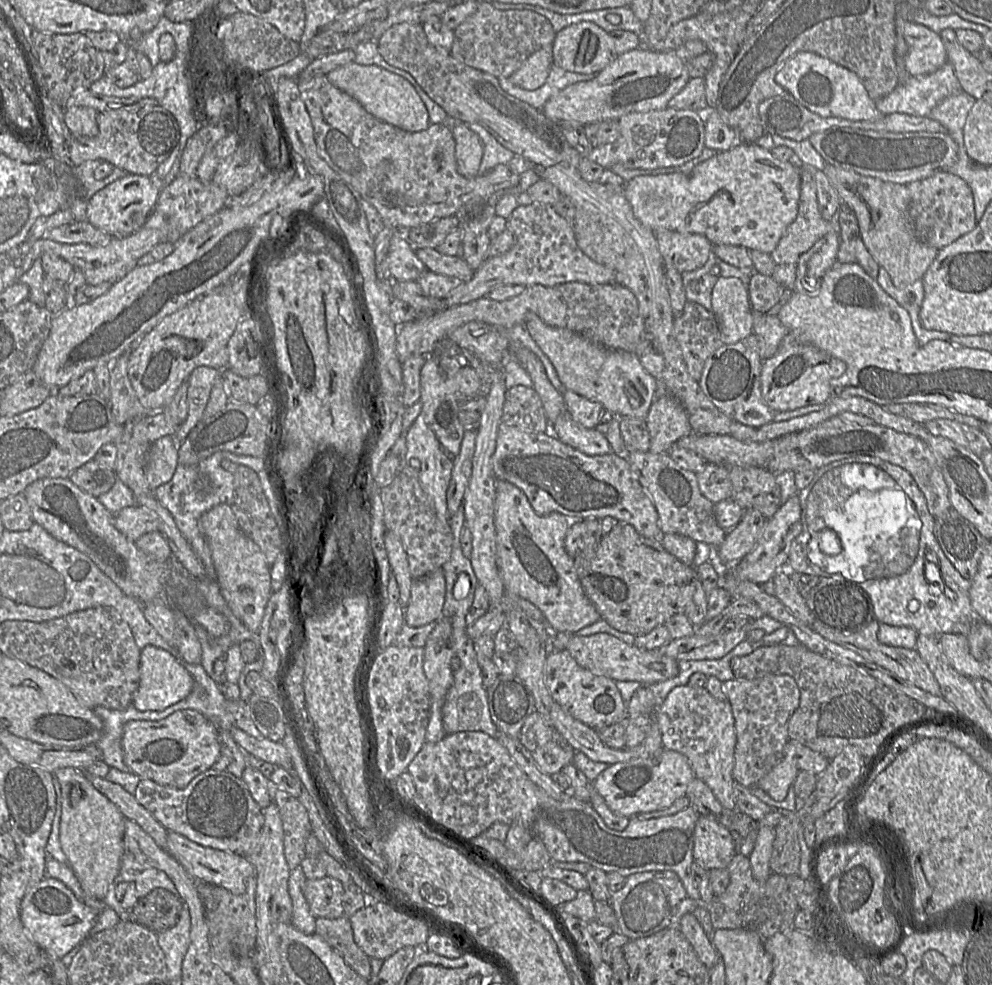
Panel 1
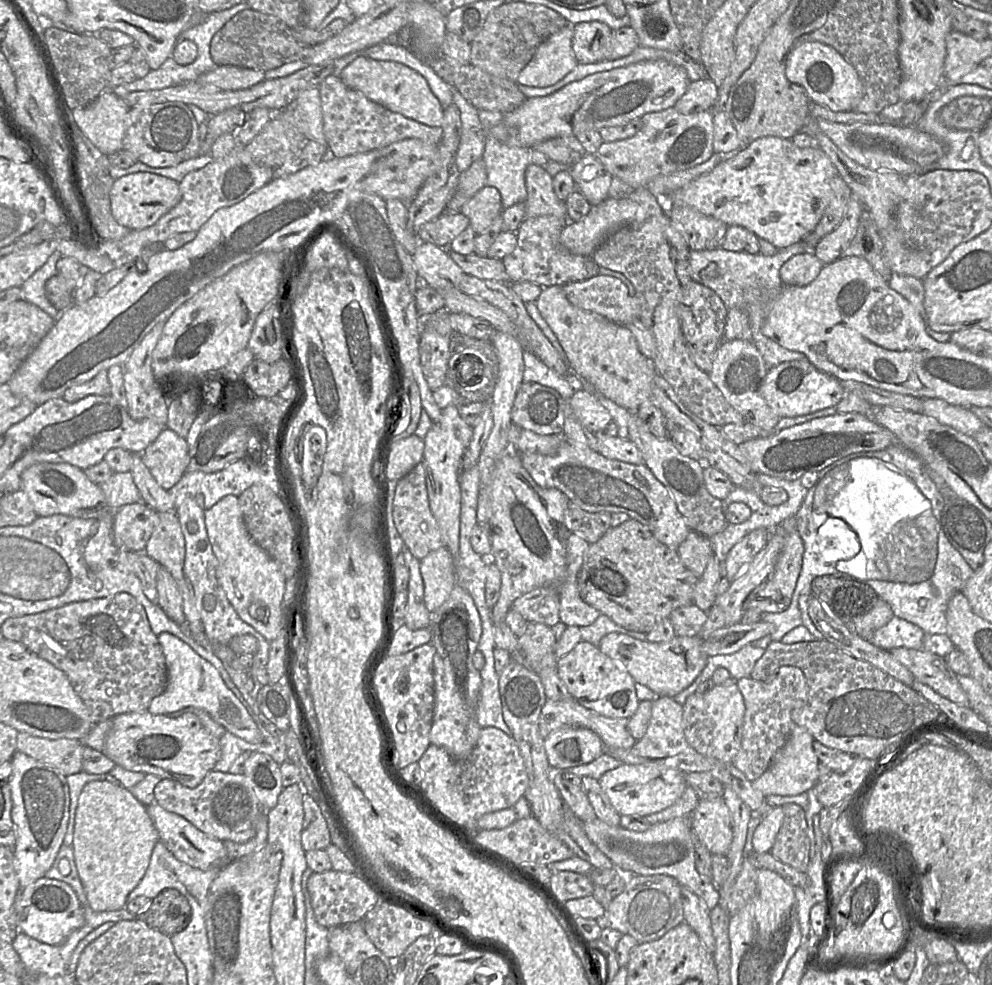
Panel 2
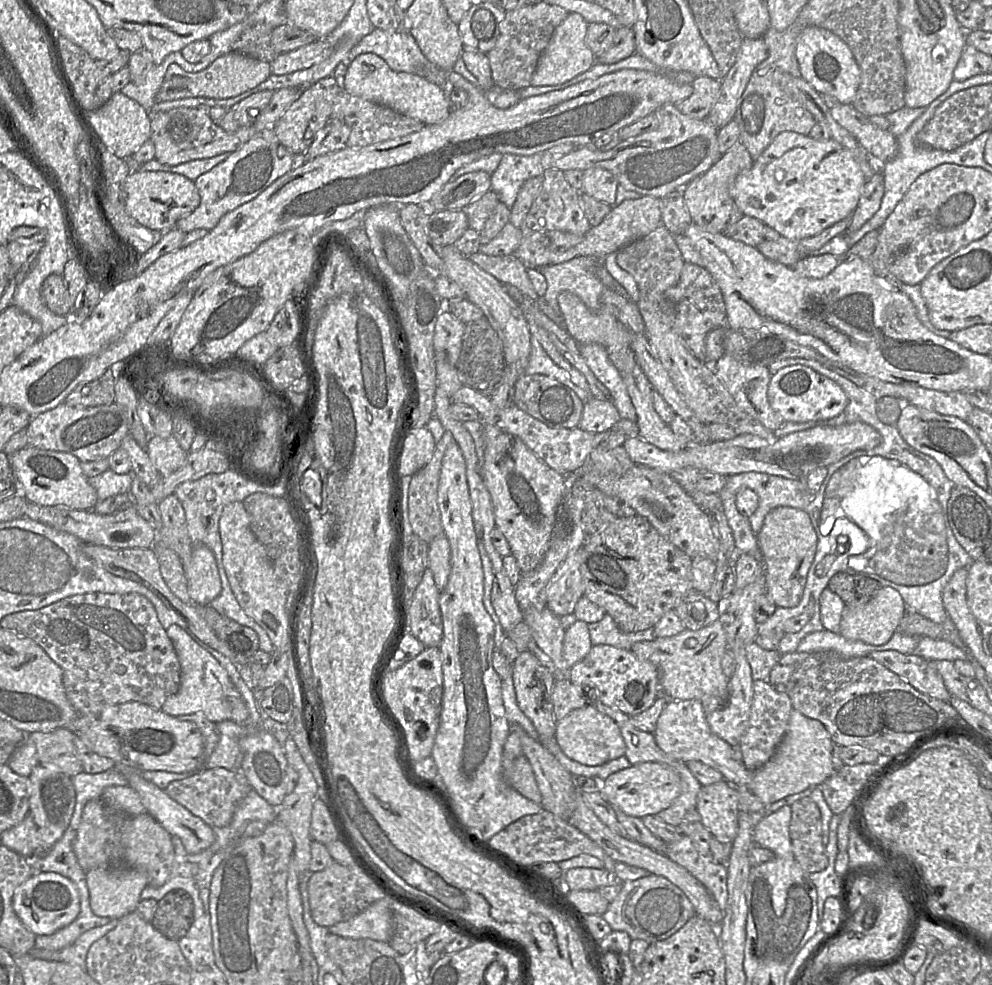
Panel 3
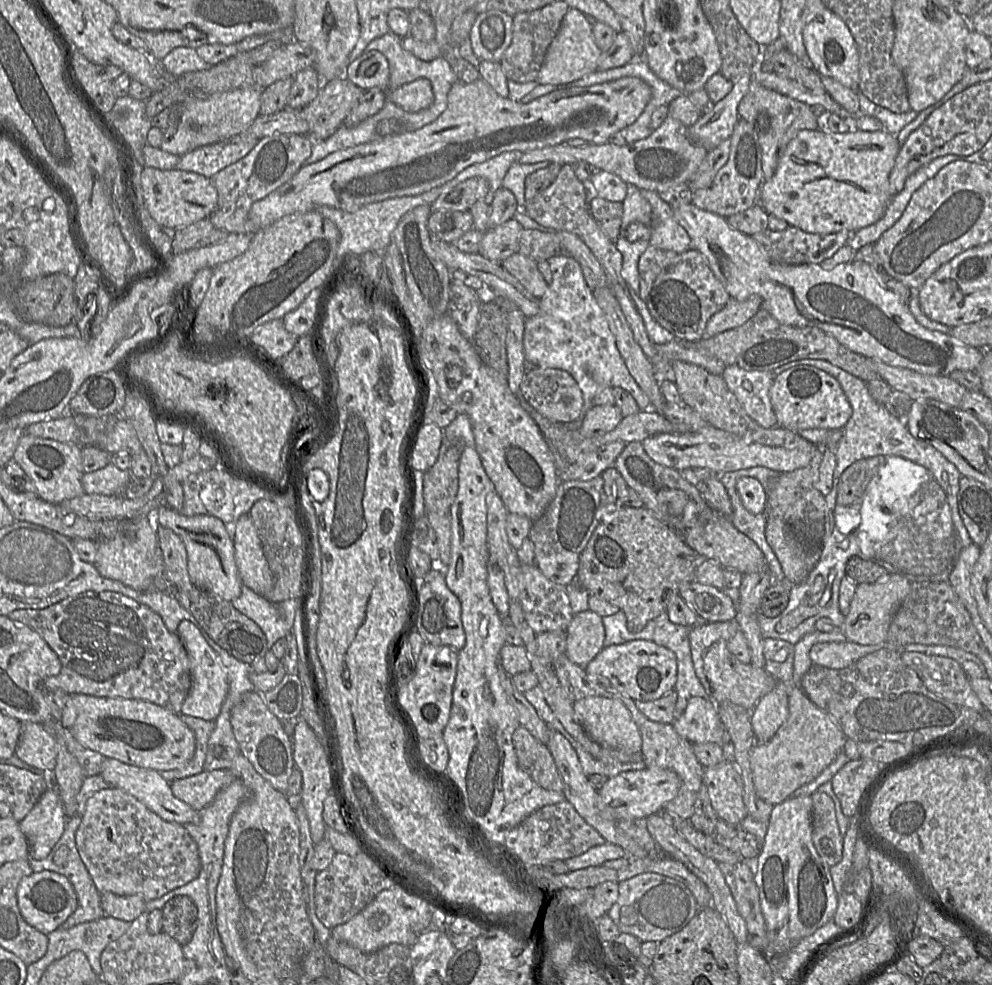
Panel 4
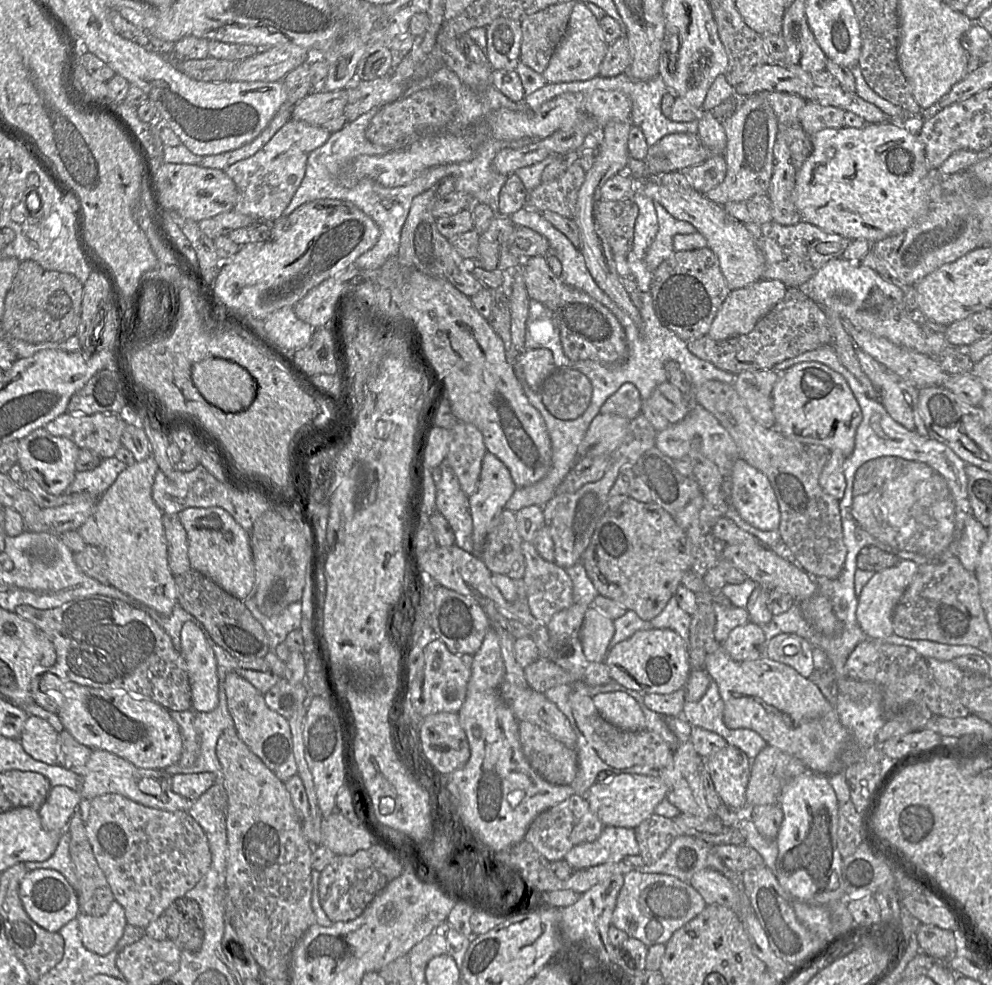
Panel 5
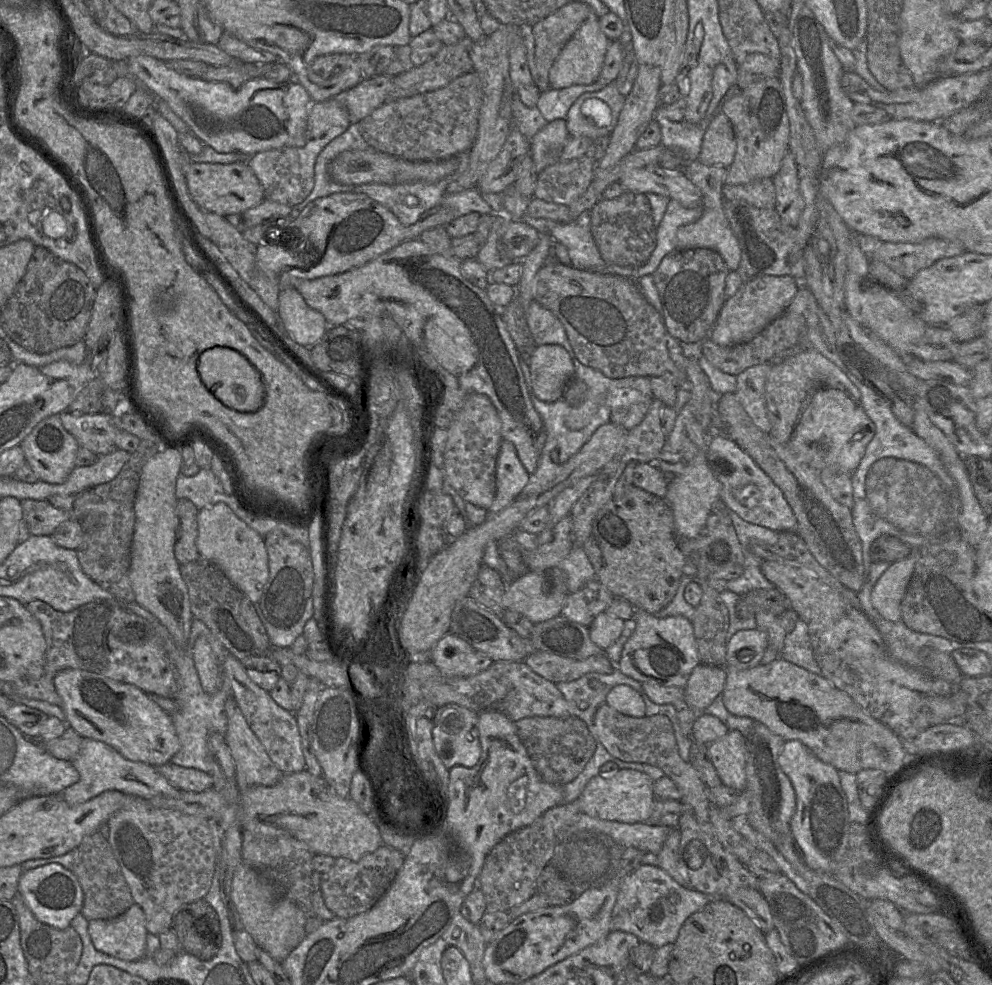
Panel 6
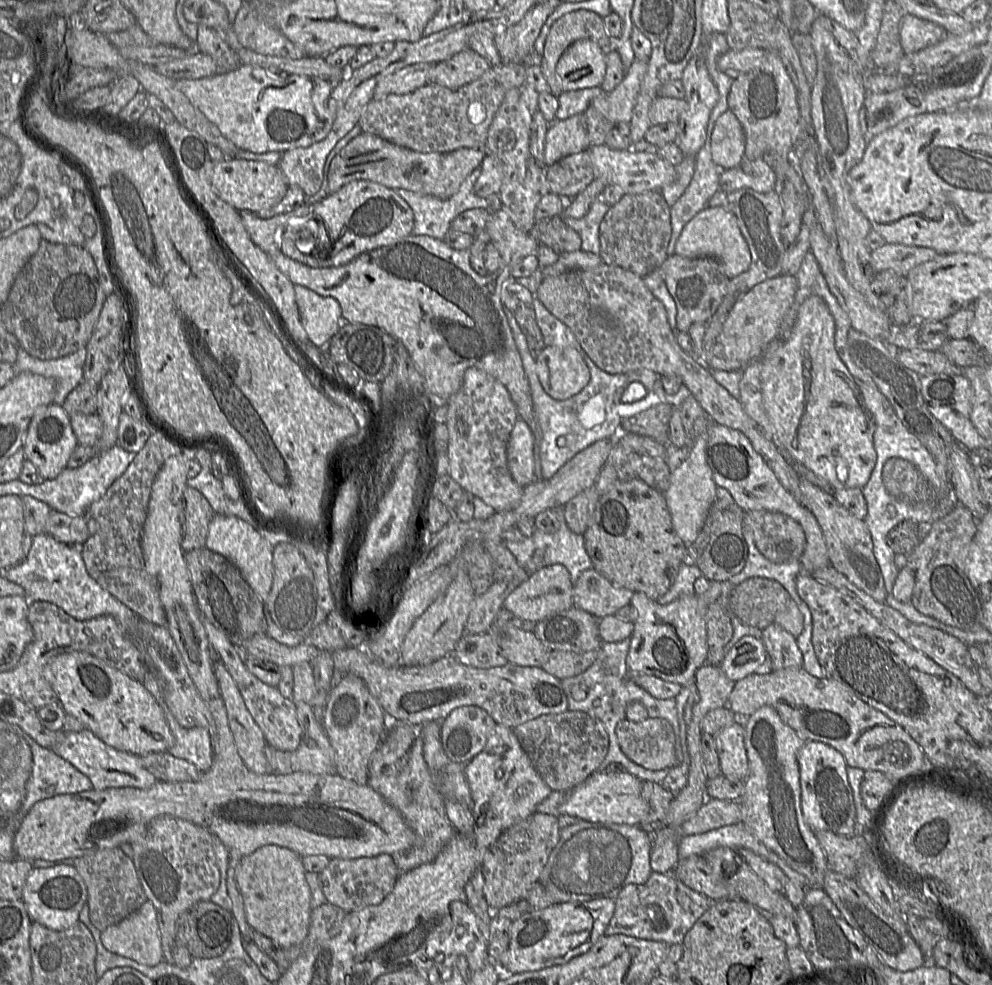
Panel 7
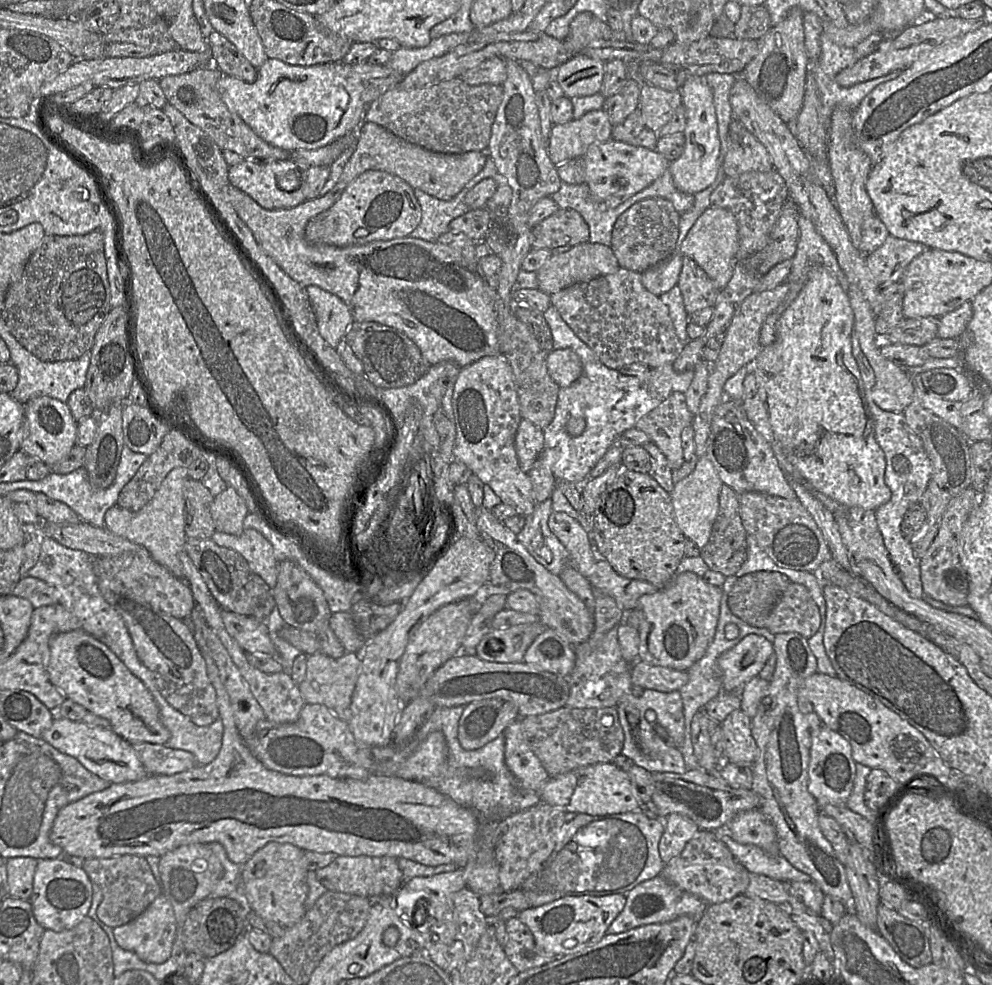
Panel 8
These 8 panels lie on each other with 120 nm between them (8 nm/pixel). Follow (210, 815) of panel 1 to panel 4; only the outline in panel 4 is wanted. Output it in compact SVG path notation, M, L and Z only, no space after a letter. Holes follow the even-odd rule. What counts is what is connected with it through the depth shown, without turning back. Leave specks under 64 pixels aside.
M230 769L203 771L172 782L171 789L176 798L200 812L236 778Z

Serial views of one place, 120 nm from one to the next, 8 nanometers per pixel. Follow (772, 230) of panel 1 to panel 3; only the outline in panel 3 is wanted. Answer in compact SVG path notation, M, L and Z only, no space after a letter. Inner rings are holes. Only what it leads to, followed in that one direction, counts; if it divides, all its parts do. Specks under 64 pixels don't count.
M783 132L776 136L764 152L754 160L752 167L748 171L740 174L735 179L732 188L732 198L743 215L751 216L760 220L765 226L769 226L776 230L782 237L791 240L812 237L821 233L833 224L851 217L857 207L861 190L867 182L867 178L860 168L860 161L868 160L869 156L870 155L860 146L856 149L850 150L831 138L826 141L817 141L810 138L808 135L795 132Z

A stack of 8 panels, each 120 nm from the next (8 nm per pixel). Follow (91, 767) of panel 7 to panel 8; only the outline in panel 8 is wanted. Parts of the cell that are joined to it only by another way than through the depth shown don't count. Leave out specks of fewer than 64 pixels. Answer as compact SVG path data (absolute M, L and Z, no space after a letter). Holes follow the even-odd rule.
M56 717L41 738L60 752L74 757L87 770L112 784L138 781L149 775L131 743L111 729Z

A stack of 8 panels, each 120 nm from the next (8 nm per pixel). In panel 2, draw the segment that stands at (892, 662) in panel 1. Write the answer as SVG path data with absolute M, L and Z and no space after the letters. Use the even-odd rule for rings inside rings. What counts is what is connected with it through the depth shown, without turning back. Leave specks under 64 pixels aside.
M894 648L887 650L921 682L950 701L969 707L969 699L948 667L945 658L924 649Z

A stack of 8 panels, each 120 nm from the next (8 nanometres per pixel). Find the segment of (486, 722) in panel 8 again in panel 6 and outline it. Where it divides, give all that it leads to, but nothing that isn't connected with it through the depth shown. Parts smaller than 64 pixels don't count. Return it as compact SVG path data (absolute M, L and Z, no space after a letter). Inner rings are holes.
M448 704L436 710L433 724L434 747L447 769L476 765L481 756L476 712Z

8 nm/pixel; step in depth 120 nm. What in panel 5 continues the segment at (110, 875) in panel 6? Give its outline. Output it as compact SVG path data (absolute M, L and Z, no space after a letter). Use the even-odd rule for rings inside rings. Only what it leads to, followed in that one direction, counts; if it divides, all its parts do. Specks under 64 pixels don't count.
M74 811L67 829L70 834L70 856L78 878L77 894L80 913L102 916L115 901L111 887L94 856L85 822Z

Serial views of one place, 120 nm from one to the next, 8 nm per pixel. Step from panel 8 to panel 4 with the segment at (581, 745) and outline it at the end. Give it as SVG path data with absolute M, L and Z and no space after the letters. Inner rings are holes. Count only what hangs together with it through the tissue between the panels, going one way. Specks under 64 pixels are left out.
M523 726L515 730L512 738L518 766L540 787L562 791L563 781L547 745Z

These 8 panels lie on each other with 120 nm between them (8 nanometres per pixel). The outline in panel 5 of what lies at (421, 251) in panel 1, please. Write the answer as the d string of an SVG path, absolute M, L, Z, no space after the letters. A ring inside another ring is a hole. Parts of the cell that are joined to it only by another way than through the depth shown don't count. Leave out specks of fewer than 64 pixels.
M536 256L523 260L521 271L530 299L543 303L553 313L566 355L573 361L594 360L606 365L623 362L628 348L624 327L617 316L584 291L564 283L552 272L546 258Z

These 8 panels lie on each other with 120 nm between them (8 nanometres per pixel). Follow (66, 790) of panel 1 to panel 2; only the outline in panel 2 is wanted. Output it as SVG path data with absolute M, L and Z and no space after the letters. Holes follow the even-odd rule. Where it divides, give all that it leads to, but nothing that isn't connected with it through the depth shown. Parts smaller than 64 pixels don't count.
M107 780L88 782L78 799L72 847L87 901L96 912L125 908L129 893L149 866L159 832L147 807L130 791Z

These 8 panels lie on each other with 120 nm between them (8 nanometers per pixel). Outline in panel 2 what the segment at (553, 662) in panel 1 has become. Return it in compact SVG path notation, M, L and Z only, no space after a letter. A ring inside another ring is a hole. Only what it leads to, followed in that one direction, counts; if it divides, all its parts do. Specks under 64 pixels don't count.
M581 641L568 654L557 659L556 667L570 696L585 708L609 718L629 719L636 712L640 703L636 681L597 645Z

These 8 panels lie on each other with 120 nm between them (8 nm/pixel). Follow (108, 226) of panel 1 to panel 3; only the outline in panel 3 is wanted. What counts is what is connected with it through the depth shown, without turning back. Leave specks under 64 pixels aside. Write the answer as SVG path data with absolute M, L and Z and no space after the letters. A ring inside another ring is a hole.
M132 171L124 182L125 208L141 225L161 232L174 228L176 222L191 214L200 203L194 181L165 171Z

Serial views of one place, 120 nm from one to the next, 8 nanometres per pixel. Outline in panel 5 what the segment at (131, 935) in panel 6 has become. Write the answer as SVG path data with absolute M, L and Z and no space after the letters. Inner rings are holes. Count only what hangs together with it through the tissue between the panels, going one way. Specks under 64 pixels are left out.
M116 901L106 914L94 917L80 913L78 921L84 946L101 956L112 952L128 924L123 907Z

